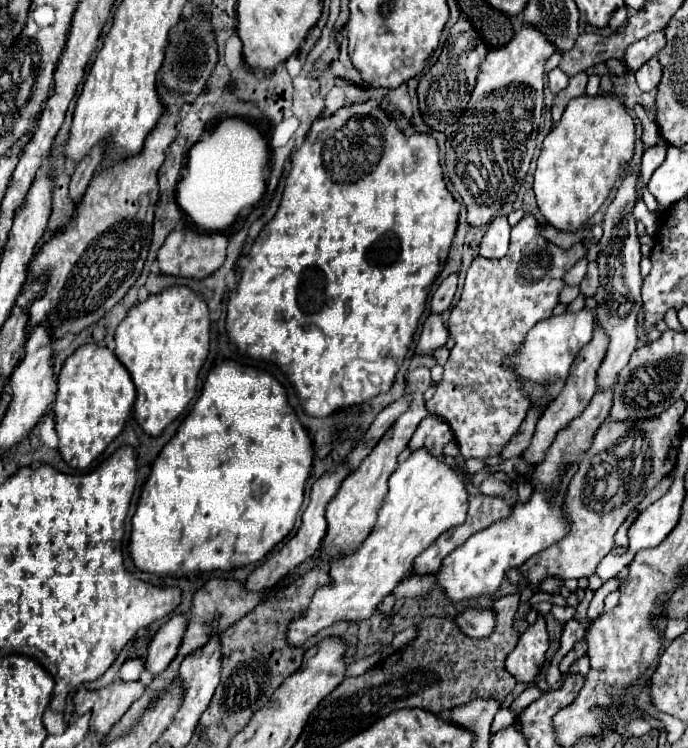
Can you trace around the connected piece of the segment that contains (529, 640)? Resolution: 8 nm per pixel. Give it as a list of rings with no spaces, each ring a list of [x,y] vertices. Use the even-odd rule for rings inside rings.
[[[542,616],[536,618],[532,626],[520,636],[518,646],[510,652],[506,658],[506,670],[518,680],[518,682],[532,682],[538,674],[538,670],[544,664],[544,654],[548,650],[548,632],[546,622]]]

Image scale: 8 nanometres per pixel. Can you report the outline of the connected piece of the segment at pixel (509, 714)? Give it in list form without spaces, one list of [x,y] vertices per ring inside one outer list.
[[[502,706],[500,710],[498,710],[498,714],[496,714],[496,718],[494,718],[494,732],[498,732],[500,728],[504,728],[504,726],[508,726],[508,724],[514,724],[516,722],[516,712],[510,708],[510,706]]]

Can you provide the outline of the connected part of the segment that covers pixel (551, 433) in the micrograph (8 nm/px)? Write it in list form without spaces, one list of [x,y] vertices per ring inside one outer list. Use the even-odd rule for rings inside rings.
[[[596,322],[596,326],[594,326],[594,336],[592,336],[592,340],[578,352],[578,356],[576,356],[576,360],[574,360],[574,364],[572,364],[572,368],[570,368],[570,374],[568,374],[568,378],[566,378],[566,382],[564,382],[564,390],[548,404],[546,412],[544,412],[542,418],[538,420],[536,434],[534,434],[530,446],[528,446],[528,448],[524,450],[524,454],[522,454],[530,464],[538,464],[538,462],[540,462],[540,458],[544,456],[544,450],[548,448],[548,442],[552,442],[552,438],[556,436],[556,432],[562,430],[564,426],[568,426],[568,422],[570,422],[576,414],[580,414],[580,410],[584,410],[584,406],[588,406],[588,402],[592,400],[592,394],[598,390],[596,374],[598,374],[600,362],[602,362],[604,356],[606,356],[608,342],[610,342],[610,338],[608,338],[606,330],[600,326],[600,322]]]

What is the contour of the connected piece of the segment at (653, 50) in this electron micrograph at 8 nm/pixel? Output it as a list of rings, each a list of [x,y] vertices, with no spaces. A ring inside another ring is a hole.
[[[652,32],[650,36],[634,42],[632,46],[628,46],[624,62],[630,70],[638,70],[644,62],[648,62],[652,56],[656,56],[662,48],[666,46],[666,36],[664,32]]]

